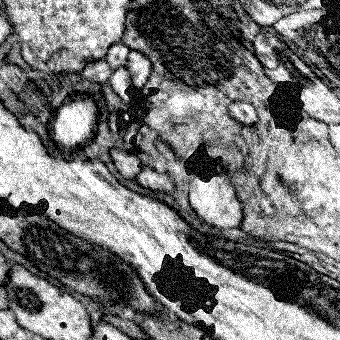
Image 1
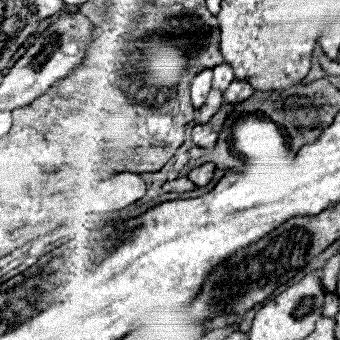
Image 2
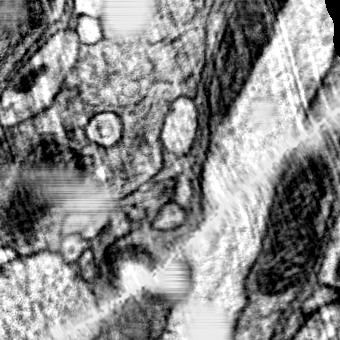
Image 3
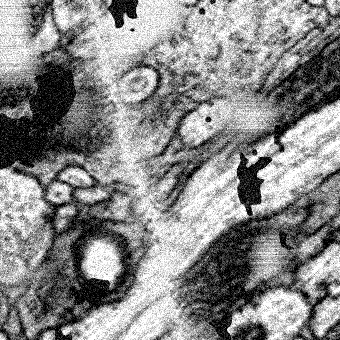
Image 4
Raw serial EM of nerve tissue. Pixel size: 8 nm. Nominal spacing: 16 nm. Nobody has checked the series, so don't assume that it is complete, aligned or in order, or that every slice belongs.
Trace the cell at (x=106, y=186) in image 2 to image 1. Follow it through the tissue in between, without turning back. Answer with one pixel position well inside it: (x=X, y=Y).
(x=209, y=194)

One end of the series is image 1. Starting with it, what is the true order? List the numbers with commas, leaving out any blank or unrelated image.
1, 2, 4, 3

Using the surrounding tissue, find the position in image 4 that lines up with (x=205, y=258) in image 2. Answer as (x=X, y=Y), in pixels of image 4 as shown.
(x=227, y=221)

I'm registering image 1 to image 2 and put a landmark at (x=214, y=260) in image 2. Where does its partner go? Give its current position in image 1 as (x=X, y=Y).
(x=129, y=257)

